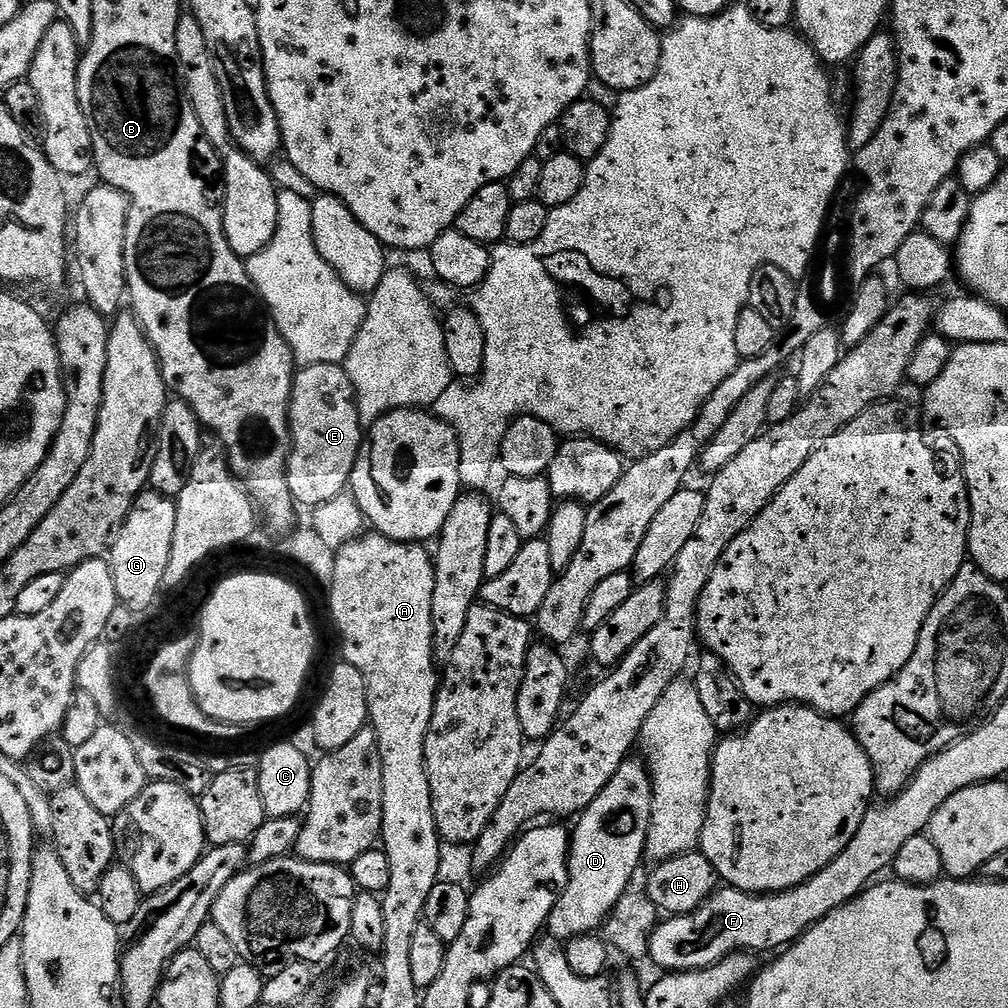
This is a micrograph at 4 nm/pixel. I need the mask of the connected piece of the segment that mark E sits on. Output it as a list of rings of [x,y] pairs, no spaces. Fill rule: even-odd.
[[[309,364],[293,375],[288,425],[292,428],[288,485],[297,505],[315,510],[345,495],[356,459],[362,454],[362,425],[354,386],[341,365]]]

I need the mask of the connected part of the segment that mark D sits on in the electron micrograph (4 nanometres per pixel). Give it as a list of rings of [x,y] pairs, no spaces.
[[[629,758],[622,766],[618,766],[618,774],[606,782],[602,794],[590,802],[590,806],[579,813],[575,821],[576,829],[570,832],[568,845],[568,881],[566,890],[562,890],[562,898],[548,915],[546,932],[549,937],[560,942],[573,940],[576,936],[587,936],[595,933],[604,921],[618,906],[618,898],[622,898],[633,887],[632,879],[640,868],[640,860],[645,859],[644,847],[648,837],[648,823],[652,813],[652,777],[648,775],[648,766],[640,758]]]

